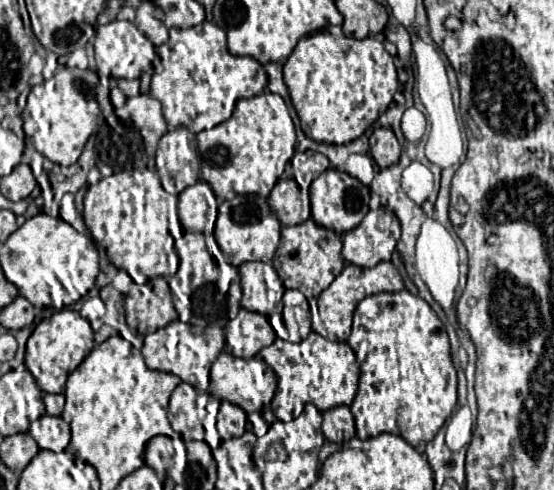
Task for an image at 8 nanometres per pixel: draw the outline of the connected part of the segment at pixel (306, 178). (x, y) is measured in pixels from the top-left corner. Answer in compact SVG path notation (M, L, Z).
M312 150L296 151L291 159L291 165L294 170L294 179L301 189L301 218L305 221L311 215L310 185L314 179L329 168L329 159L325 155Z

